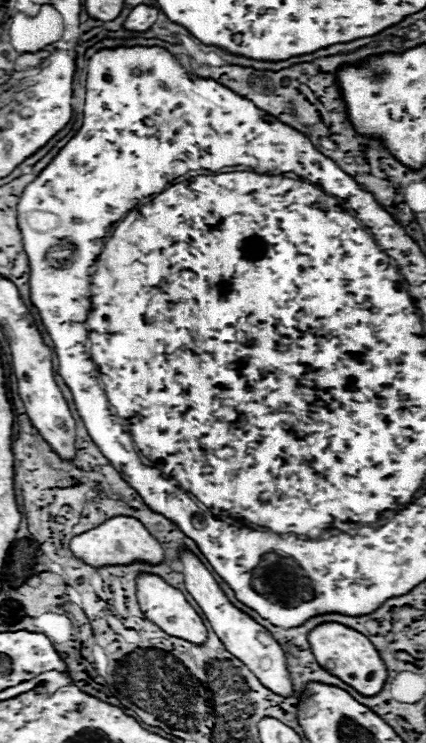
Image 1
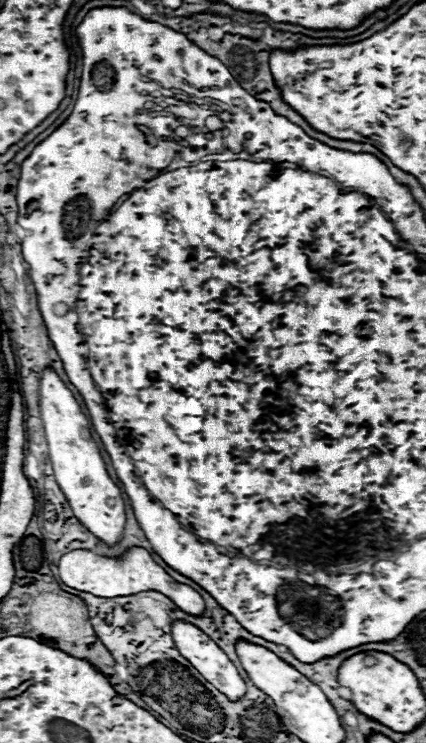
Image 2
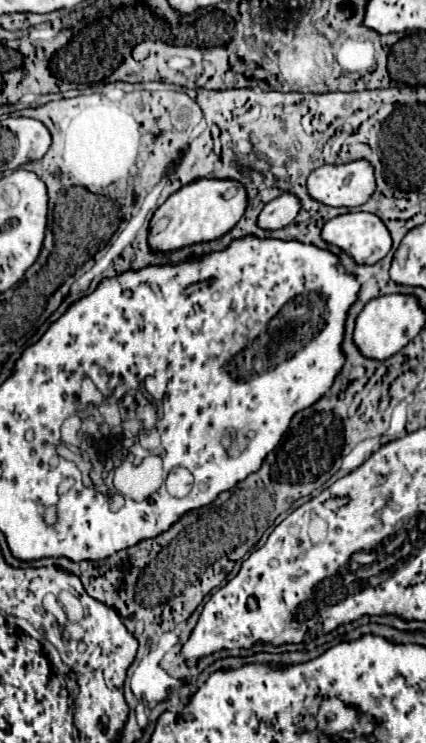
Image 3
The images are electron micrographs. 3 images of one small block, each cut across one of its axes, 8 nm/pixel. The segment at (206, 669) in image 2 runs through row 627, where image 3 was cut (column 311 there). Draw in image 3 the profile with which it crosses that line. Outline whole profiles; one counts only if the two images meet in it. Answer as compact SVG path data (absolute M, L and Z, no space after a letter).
M368 160L324 164L308 176L308 192L328 206L360 206L376 190L374 168Z

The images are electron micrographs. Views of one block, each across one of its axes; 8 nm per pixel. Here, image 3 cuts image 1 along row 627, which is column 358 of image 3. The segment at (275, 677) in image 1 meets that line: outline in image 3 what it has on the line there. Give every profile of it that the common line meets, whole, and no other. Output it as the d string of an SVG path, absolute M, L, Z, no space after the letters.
M348 212L328 220L322 238L340 246L360 264L376 264L392 248L392 236L384 222L372 212Z

